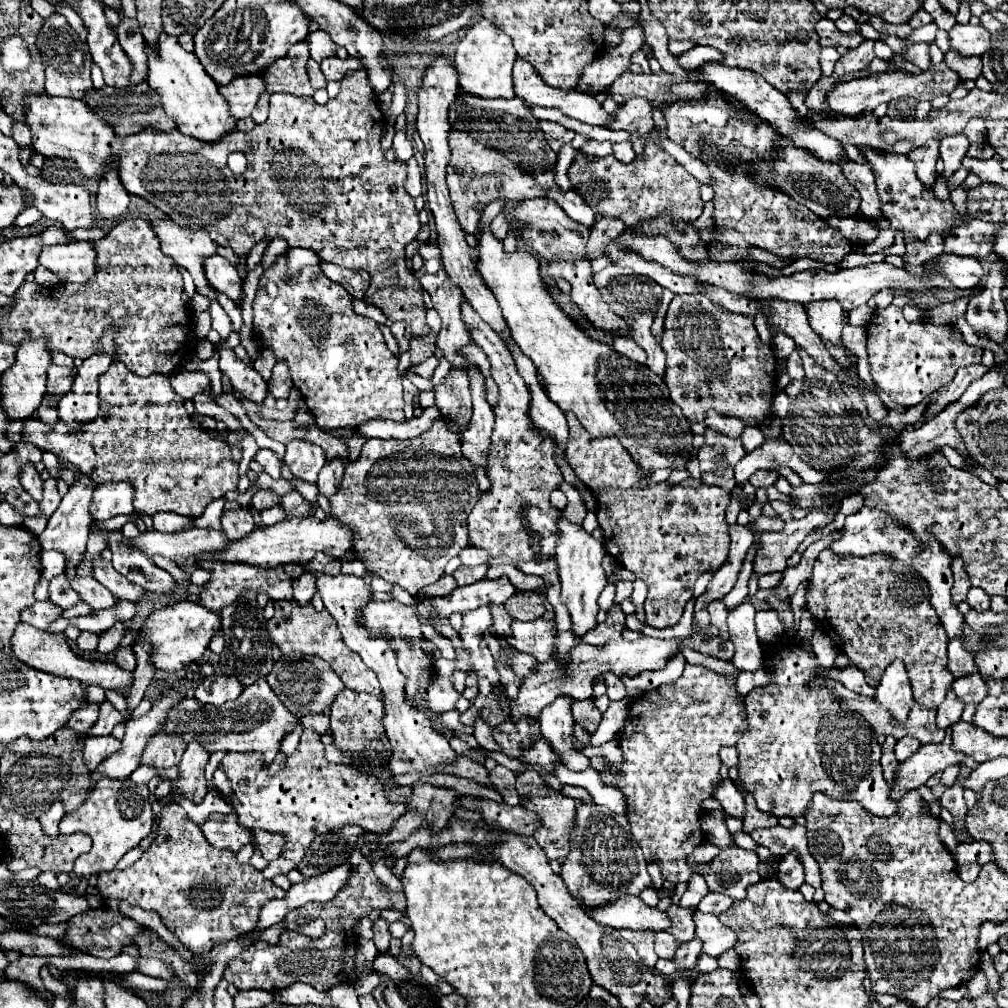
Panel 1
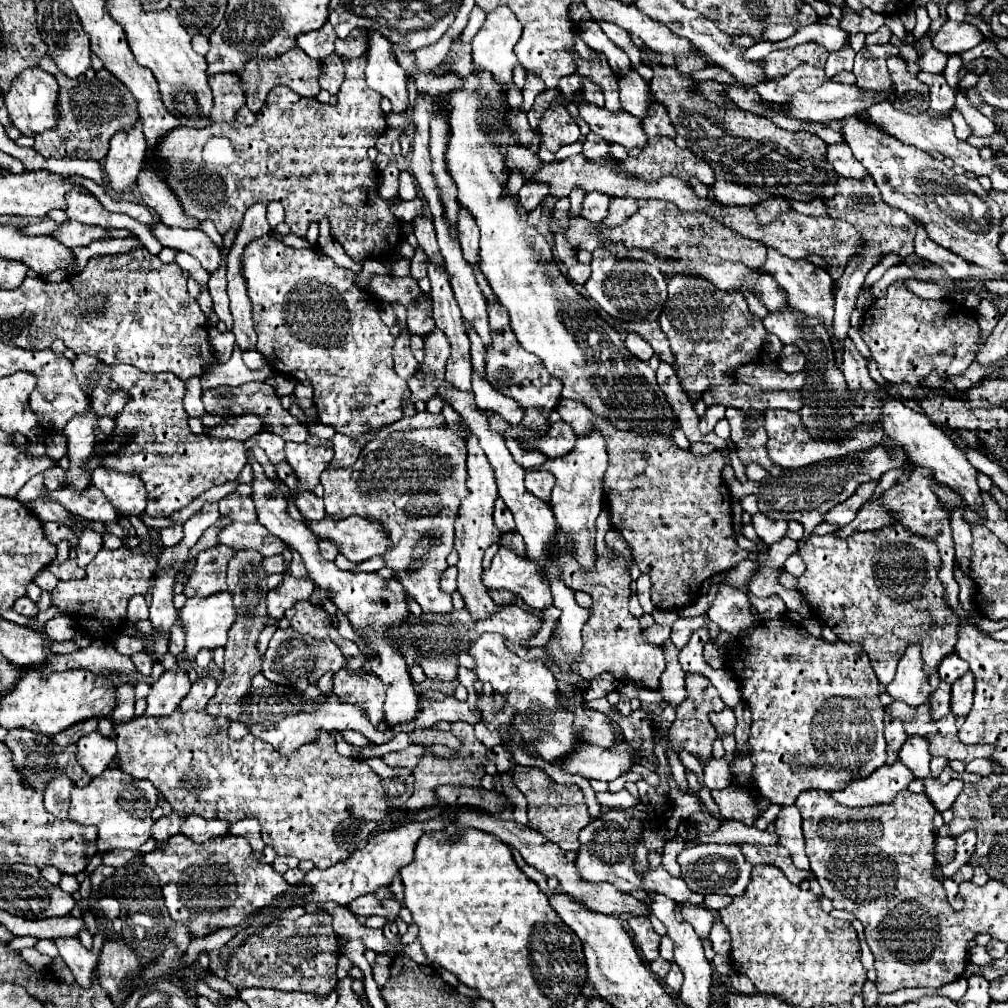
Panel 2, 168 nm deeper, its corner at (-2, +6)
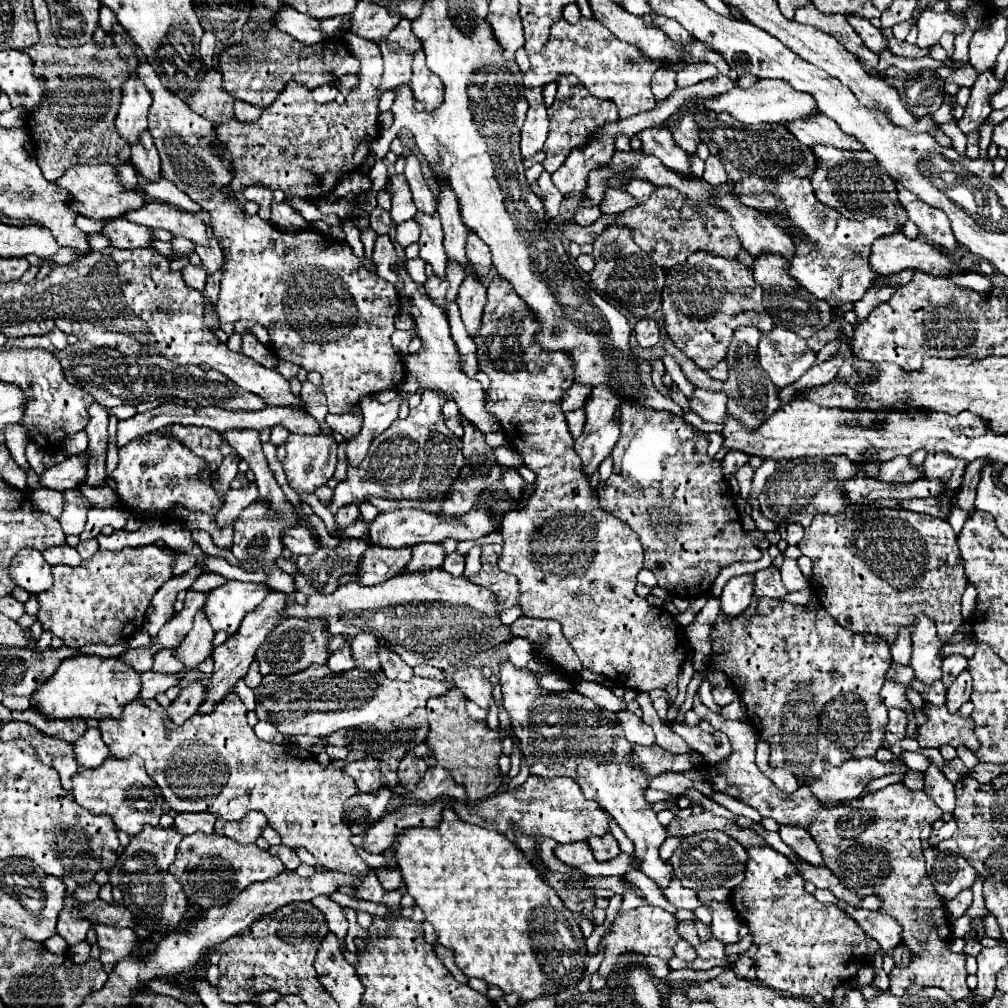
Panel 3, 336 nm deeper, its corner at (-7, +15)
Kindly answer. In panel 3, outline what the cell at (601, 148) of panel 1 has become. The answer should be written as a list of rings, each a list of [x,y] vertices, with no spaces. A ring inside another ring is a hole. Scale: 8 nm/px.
[[[578,207],[576,215],[574,215],[574,221],[576,221],[578,225],[584,227],[584,225],[592,225],[600,215],[602,215],[600,209],[586,209],[586,207]]]

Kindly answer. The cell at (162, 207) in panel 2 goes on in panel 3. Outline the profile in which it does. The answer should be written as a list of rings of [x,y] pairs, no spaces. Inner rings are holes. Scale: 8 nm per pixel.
[[[142,131],[138,141],[132,145],[132,163],[148,181],[160,179],[160,157],[152,143],[150,131]]]

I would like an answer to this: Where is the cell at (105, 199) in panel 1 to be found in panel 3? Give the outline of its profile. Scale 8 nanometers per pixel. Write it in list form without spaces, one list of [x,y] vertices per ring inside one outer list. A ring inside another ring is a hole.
[[[130,75],[122,85],[122,103],[120,103],[120,111],[116,115],[116,129],[128,143],[138,141],[138,135],[148,127],[146,115],[148,115],[150,103],[152,103],[152,97],[150,97],[150,91],[146,89],[146,85],[136,75]]]

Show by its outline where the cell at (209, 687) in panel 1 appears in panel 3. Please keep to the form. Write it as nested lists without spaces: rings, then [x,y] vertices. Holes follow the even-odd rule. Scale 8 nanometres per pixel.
[[[194,681],[194,683],[188,683],[182,693],[176,697],[176,701],[172,701],[172,705],[168,707],[168,717],[172,723],[176,725],[182,725],[184,721],[188,721],[198,705],[202,703],[202,693],[204,693],[204,683],[202,681]]]

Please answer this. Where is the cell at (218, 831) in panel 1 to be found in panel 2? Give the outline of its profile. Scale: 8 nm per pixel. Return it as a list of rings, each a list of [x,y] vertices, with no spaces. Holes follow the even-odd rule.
[[[191,814],[179,832],[189,836],[193,842],[205,842],[215,836],[225,836],[227,828],[229,828],[229,822],[225,820],[207,820],[203,816]]]

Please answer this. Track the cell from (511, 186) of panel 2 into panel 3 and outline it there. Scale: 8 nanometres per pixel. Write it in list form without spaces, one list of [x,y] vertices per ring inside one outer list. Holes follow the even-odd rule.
[[[560,19],[550,29],[550,41],[544,45],[540,53],[534,53],[530,57],[530,69],[524,75],[524,93],[530,103],[522,133],[520,133],[520,147],[522,157],[532,157],[538,153],[548,137],[548,115],[542,99],[542,87],[548,81],[556,81],[558,75],[570,73],[580,79],[580,83],[590,91],[590,95],[598,99],[614,101],[620,113],[620,119],[628,119],[636,113],[650,111],[656,105],[656,99],[650,91],[650,79],[654,71],[662,67],[660,59],[646,57],[638,47],[630,43],[618,41],[610,29],[606,29],[598,19],[580,19],[578,23],[568,23],[566,19]]]

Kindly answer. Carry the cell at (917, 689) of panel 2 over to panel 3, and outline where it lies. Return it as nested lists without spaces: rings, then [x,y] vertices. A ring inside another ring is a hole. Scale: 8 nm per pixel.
[[[924,613],[916,615],[914,629],[912,629],[912,663],[914,677],[920,681],[926,681],[926,685],[932,685],[936,679],[940,679],[940,665],[942,657],[938,651],[942,651],[944,643],[936,635],[936,625],[930,617]]]

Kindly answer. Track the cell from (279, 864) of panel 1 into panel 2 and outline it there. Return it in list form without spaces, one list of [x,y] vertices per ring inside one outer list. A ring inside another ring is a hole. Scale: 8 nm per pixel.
[[[277,856],[277,858],[275,858],[275,862],[273,862],[273,868],[275,868],[275,872],[285,874],[289,868],[297,868],[297,864],[299,864],[299,860],[297,860],[297,858],[293,858],[293,856],[287,856],[287,858]]]

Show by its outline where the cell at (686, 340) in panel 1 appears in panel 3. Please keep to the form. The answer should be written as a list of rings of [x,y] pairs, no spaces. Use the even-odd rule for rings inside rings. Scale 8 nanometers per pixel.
[[[698,251],[666,271],[666,285],[662,289],[664,331],[700,369],[710,369],[724,359],[738,325],[754,325],[762,335],[770,333],[774,322],[762,301],[763,289],[754,281],[750,267],[738,259]]]

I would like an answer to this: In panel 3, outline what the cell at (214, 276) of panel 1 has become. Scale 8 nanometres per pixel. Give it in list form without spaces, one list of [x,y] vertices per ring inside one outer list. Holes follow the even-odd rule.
[[[150,201],[144,207],[136,209],[136,211],[128,211],[122,217],[126,217],[128,221],[136,223],[136,225],[144,225],[150,229],[166,229],[170,231],[174,237],[186,237],[194,243],[208,243],[208,233],[206,233],[206,225],[202,219],[198,219],[192,213],[180,211],[174,205],[168,203],[158,203],[158,201]]]

